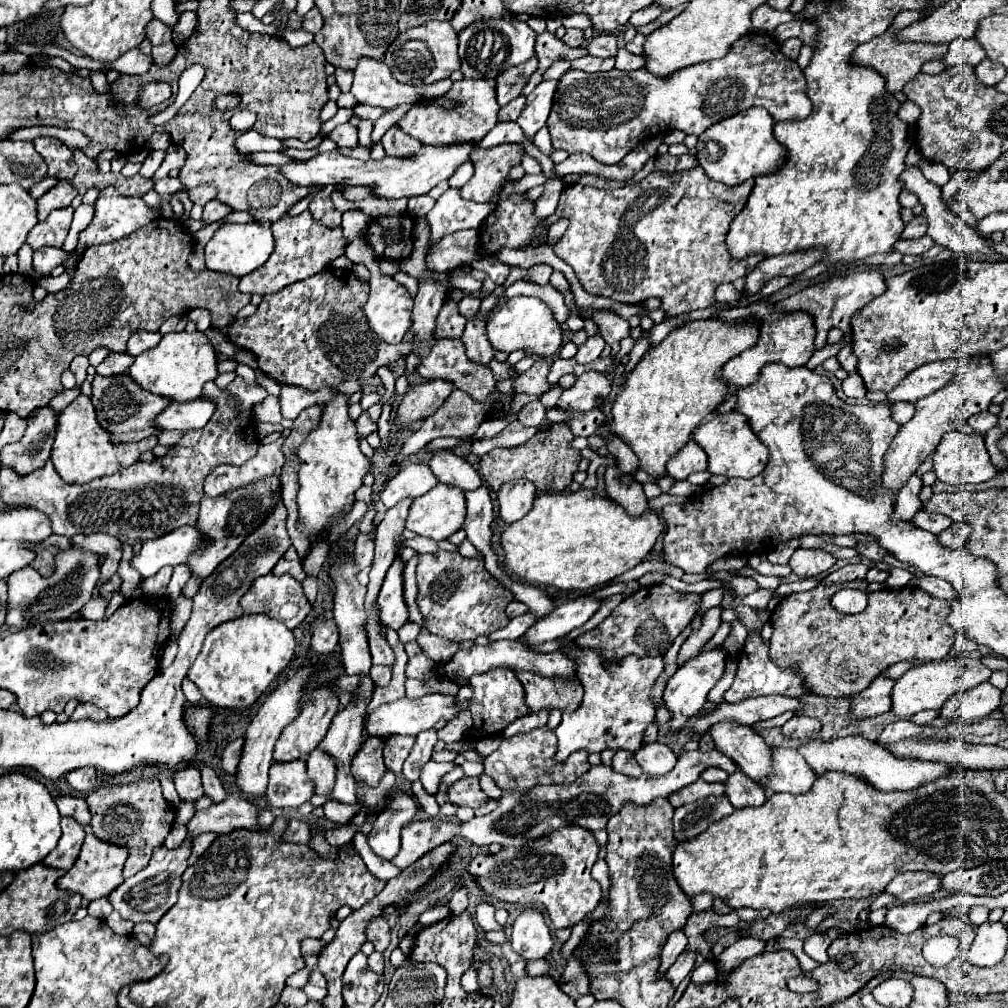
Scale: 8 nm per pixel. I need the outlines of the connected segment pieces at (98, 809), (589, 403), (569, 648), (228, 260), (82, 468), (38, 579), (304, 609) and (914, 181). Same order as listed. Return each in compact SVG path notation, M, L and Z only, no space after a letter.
M155 776L143 778L129 784L117 786L101 786L87 796L87 804L91 810L91 830L97 838L105 842L113 842L127 850L133 848L133 858L127 858L123 868L123 876L129 878L137 874L151 858L153 848L161 846L175 822L175 806L169 804L161 794L161 784Z
M585 372L577 378L577 382L561 392L561 398L553 408L561 410L575 410L575 412L587 412L593 408L599 408L603 400L607 400L611 392L611 382L601 372Z
M567 642L561 648L565 648L565 652L573 656L573 660L577 660L577 678L581 680L585 694L583 694L581 708L577 708L577 712L563 712L561 724L555 728L559 740L559 750L555 754L555 760L563 762L571 752L581 748L585 748L587 752L603 752L605 748L629 750L631 754L637 752L637 748L643 746L645 728L655 718L655 708L651 704L651 688L663 670L663 656L629 656L629 658L625 656L621 660L605 660L601 652L581 650L575 642Z
M259 222L223 224L205 246L205 262L207 262L209 270L225 272L225 274L233 274L233 276L241 278L241 276L257 270L259 266L263 266L267 262L267 258L271 256L273 248L275 248L275 240L273 240L271 228L267 228Z
M79 394L59 414L59 420L57 420L57 436L55 436L53 454L51 454L57 474L69 484L85 484L85 482L95 480L95 476L115 474L123 466L135 464L139 460L141 452L153 450L153 446L157 444L157 436L149 436L135 444L109 444L109 442L111 442L111 434L99 426L91 400L83 394Z
M77 546L61 550L55 556L53 576L45 578L35 568L27 566L13 576L9 576L9 612L7 624L17 628L31 628L35 624L51 622L51 620L67 620L71 614L79 612L93 594L93 588L99 580L99 554L89 552Z
M265 574L253 582L241 598L245 614L265 614L295 630L309 614L311 604L303 594L301 582L293 576Z
M907 168L907 170L901 174L901 180L903 180L905 188L911 190L911 192L915 192L917 198L919 198L919 202L923 204L925 216L927 216L927 220L929 220L929 230L927 230L927 234L935 240L935 244L945 246L945 248L949 248L949 250L953 250L953 252L983 252L983 254L993 254L991 244L989 244L987 240L979 238L967 224L963 224L963 222L947 208L947 204L941 200L941 190L939 190L933 182L929 182L929 180L921 174L919 168Z

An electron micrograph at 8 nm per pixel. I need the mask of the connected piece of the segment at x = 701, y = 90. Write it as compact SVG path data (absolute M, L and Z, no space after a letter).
M747 34L733 44L729 54L719 60L701 62L689 68L683 68L671 74L667 80L649 74L645 68L635 72L581 72L569 70L561 80L555 94L555 104L547 120L551 144L555 150L587 152L597 162L617 164L627 152L631 152L641 140L663 136L669 130L683 130L685 134L701 134L709 126L717 124L723 118L729 118L737 112L743 112L751 106L763 106L769 110L775 122L781 120L803 120L811 112L811 102L805 94L805 76L795 60L789 60L781 54L781 46L767 34Z

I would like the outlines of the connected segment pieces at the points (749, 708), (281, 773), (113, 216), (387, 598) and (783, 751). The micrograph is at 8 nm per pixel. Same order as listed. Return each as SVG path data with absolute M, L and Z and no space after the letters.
M759 696L759 698L747 698L737 704L721 704L713 712L705 714L703 718L695 720L693 730L697 734L705 734L711 724L719 720L737 720L741 724L753 726L755 722L775 718L787 710L801 712L805 704L799 698L787 698L787 696Z
M305 760L273 764L269 770L267 800L275 808L297 808L311 800L313 782L309 782Z
M113 186L105 188L99 192L99 198L95 202L95 216L91 220L91 224L79 232L79 242L77 242L77 254L83 254L85 248L93 246L93 244L105 244L105 242L113 242L113 240L119 240L119 238L125 238L129 236L131 232L143 228L145 224L153 222L155 218L159 218L159 214L147 206L145 200L141 198L127 198L127 196L121 196Z
M395 558L391 568L387 570L385 582L379 592L379 608L381 622L391 630L399 630L409 622L407 604L403 600L403 562L399 558Z
M773 748L773 780L761 784L771 792L805 794L815 782L815 772L805 764L801 754L791 748Z

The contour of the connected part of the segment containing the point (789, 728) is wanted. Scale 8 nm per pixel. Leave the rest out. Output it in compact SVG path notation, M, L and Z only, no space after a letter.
M797 714L781 726L781 734L785 738L793 738L793 740L813 738L819 734L819 730L821 730L821 722L817 718L805 716L805 714Z

